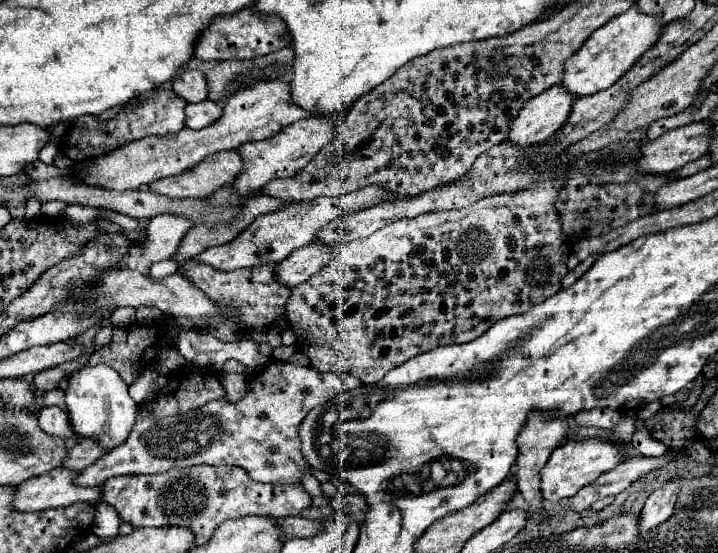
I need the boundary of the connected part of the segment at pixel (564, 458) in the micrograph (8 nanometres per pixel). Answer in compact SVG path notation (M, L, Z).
M584 439L584 441L564 441L560 449L556 449L550 459L546 461L546 465L540 471L540 490L543 499L552 499L552 501L560 501L566 499L570 495L574 495L580 487L592 483L598 475L602 475L604 471L614 469L620 459L622 459L622 451L618 451L612 443L608 441L600 441L600 439Z

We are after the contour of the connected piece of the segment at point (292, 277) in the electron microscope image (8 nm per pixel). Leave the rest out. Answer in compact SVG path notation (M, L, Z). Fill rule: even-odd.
M310 243L308 247L296 249L276 267L276 281L284 287L294 289L308 277L312 277L316 271L320 271L320 265L328 263L330 257L330 251L318 243Z

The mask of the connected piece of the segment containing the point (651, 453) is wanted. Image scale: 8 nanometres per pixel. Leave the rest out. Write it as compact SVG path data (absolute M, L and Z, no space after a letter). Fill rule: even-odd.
M640 419L636 421L636 431L634 431L634 437L632 437L632 445L636 447L638 453L642 453L646 457L662 457L662 455L668 455L666 451L670 449L666 443L654 439L650 435L650 431L646 431L646 427L642 425Z

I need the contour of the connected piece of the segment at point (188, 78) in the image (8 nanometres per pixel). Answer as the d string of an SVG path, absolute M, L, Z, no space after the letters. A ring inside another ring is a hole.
M184 69L176 75L172 81L172 91L180 97L184 97L188 103L200 103L208 97L206 79L202 71L196 69Z

